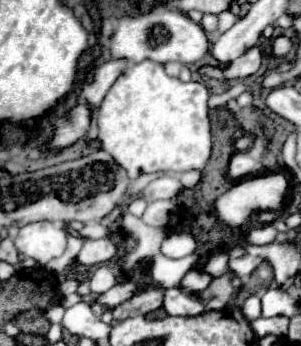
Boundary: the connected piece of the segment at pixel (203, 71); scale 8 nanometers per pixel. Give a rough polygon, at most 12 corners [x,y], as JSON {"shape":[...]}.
{"shape":[[259,46],[225,66],[203,64],[201,76],[217,80],[247,78],[261,70]]}

